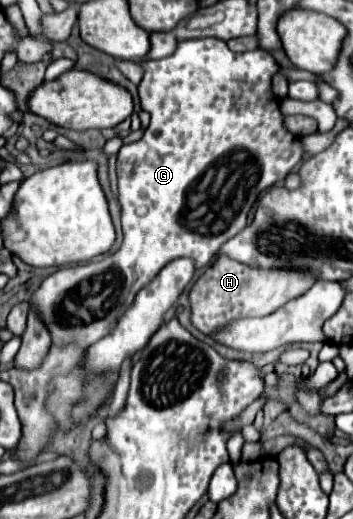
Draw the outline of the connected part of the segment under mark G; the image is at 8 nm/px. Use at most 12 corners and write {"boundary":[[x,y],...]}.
{"boundary":[[262,48],[150,60],[122,246],[30,298],[92,346],[174,258],[204,268],[304,156]]}

